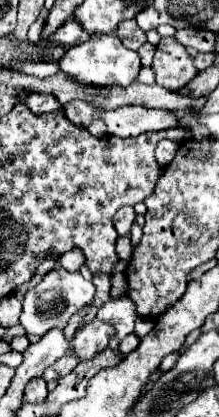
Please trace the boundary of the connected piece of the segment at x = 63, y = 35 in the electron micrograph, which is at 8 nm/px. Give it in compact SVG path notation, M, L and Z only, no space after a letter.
M68 18L54 34L46 38L46 42L56 42L56 44L74 44L82 36L82 28L78 28L78 22L74 18Z

